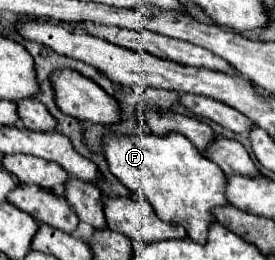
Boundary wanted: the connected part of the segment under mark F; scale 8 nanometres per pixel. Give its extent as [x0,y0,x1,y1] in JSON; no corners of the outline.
[103,136,227,244]

